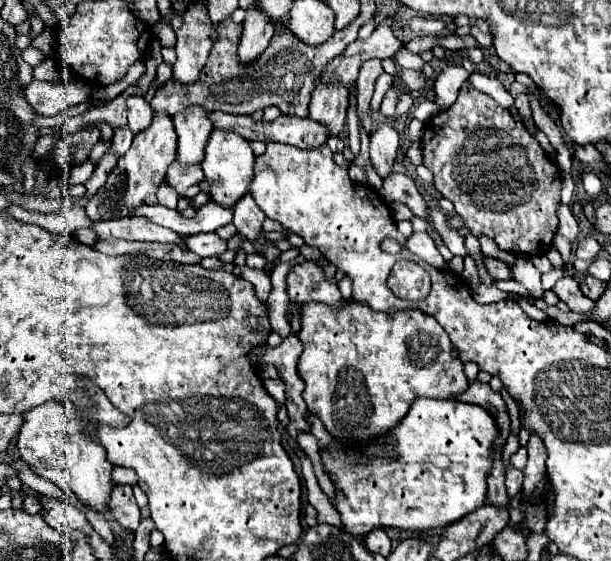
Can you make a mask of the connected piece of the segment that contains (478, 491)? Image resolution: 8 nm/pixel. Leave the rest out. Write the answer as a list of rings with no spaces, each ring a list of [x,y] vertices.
[[[418,399],[414,401],[414,405],[410,405],[410,413],[394,427],[390,429],[390,433],[386,433],[386,437],[378,437],[378,441],[366,441],[362,443],[362,455],[356,455],[356,449],[350,441],[334,441],[334,437],[330,439],[330,443],[326,447],[320,447],[320,457],[322,457],[322,467],[324,467],[324,473],[332,479],[334,483],[334,493],[336,493],[336,499],[334,499],[334,507],[336,511],[340,513],[340,519],[342,519],[342,529],[352,535],[354,539],[362,541],[372,529],[408,529],[408,531],[426,531],[426,529],[444,529],[446,525],[462,519],[464,515],[472,513],[474,509],[482,507],[484,505],[484,499],[486,499],[486,475],[490,473],[492,469],[492,457],[490,457],[490,449],[492,449],[492,443],[498,435],[498,429],[496,429],[496,423],[494,419],[490,417],[490,413],[478,405],[466,405],[466,403],[460,403],[456,399]]]

